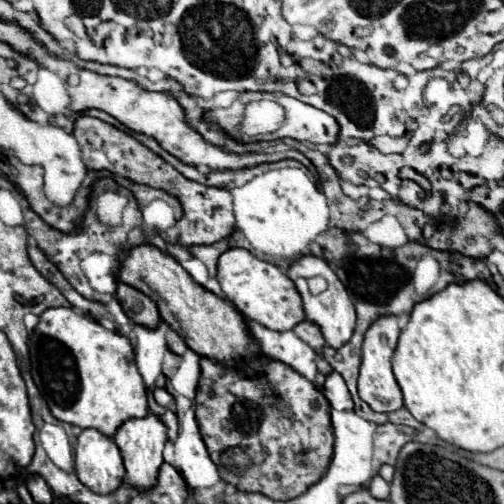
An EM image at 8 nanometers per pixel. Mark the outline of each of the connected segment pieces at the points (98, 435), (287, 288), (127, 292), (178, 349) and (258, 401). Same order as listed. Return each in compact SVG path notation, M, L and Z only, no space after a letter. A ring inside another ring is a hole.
M84 428L76 443L76 474L98 494L114 492L124 480L124 464L116 442L94 428Z
M228 248L218 260L216 280L220 282L226 298L248 318L260 322L270 330L292 330L304 316L302 298L294 282L272 262L256 258L250 250Z
M118 282L116 296L118 296L120 306L128 314L128 318L132 318L136 324L142 324L148 328L158 326L160 314L158 314L156 304L152 304L152 300L148 300L148 296L144 296L142 292L136 292L136 288L122 284L122 282Z
M172 330L172 336L166 336L166 342L168 342L168 348L174 352L174 354L184 354L186 352L186 344L184 340Z
M204 356L200 366L202 376L196 392L196 420L200 426L202 440L210 452L210 458L218 466L220 476L226 482L234 484L238 490L244 492L260 492L274 500L292 500L302 492L306 492L314 482L318 482L324 476L334 452L330 404L310 380L300 376L296 370L288 368L288 364L280 364L278 360L268 360L264 356L246 358L246 366L242 368L228 368ZM264 392L270 392L274 404L266 404ZM236 446L242 448L252 458L250 468L244 470L242 474L234 474L220 464L220 454Z

